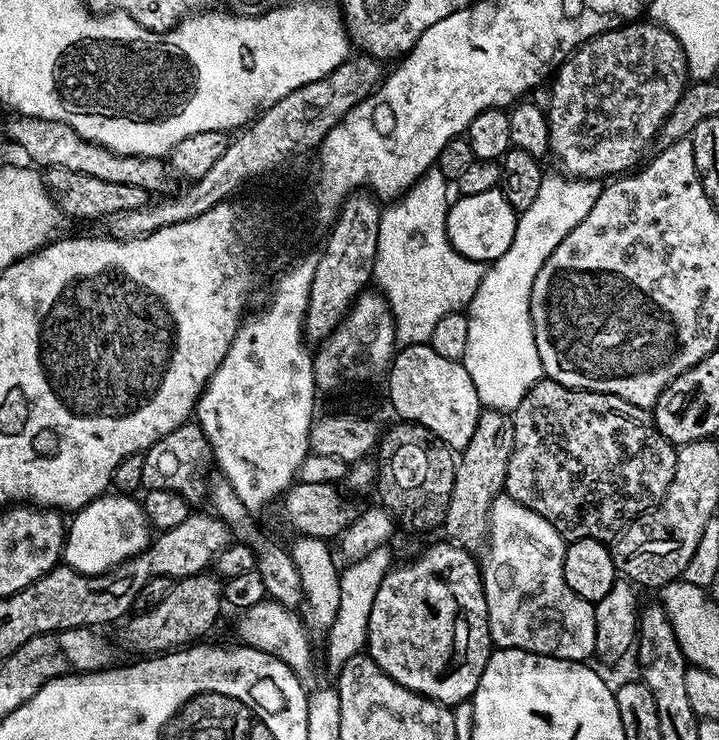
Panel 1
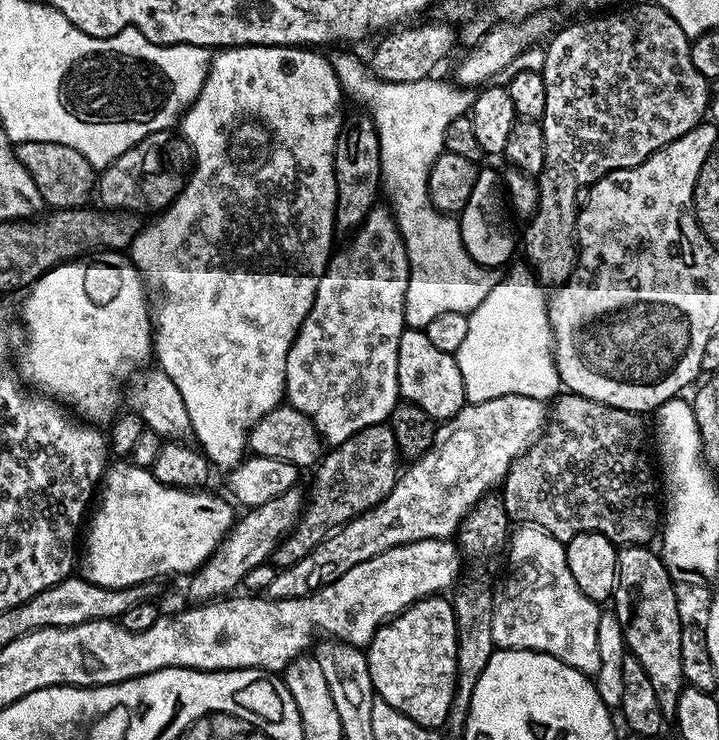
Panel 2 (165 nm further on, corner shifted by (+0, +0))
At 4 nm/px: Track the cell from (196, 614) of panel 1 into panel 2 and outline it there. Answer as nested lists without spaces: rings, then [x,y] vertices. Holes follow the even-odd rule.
[[[294,487],[278,498],[270,498],[270,502],[262,502],[262,506],[247,509],[243,513],[245,516],[233,523],[231,531],[217,546],[212,557],[191,573],[188,596],[192,600],[189,601],[211,602],[227,597],[233,590],[239,589],[246,574],[250,574],[254,566],[265,563],[280,541],[295,529],[305,503],[305,493],[299,487]]]

